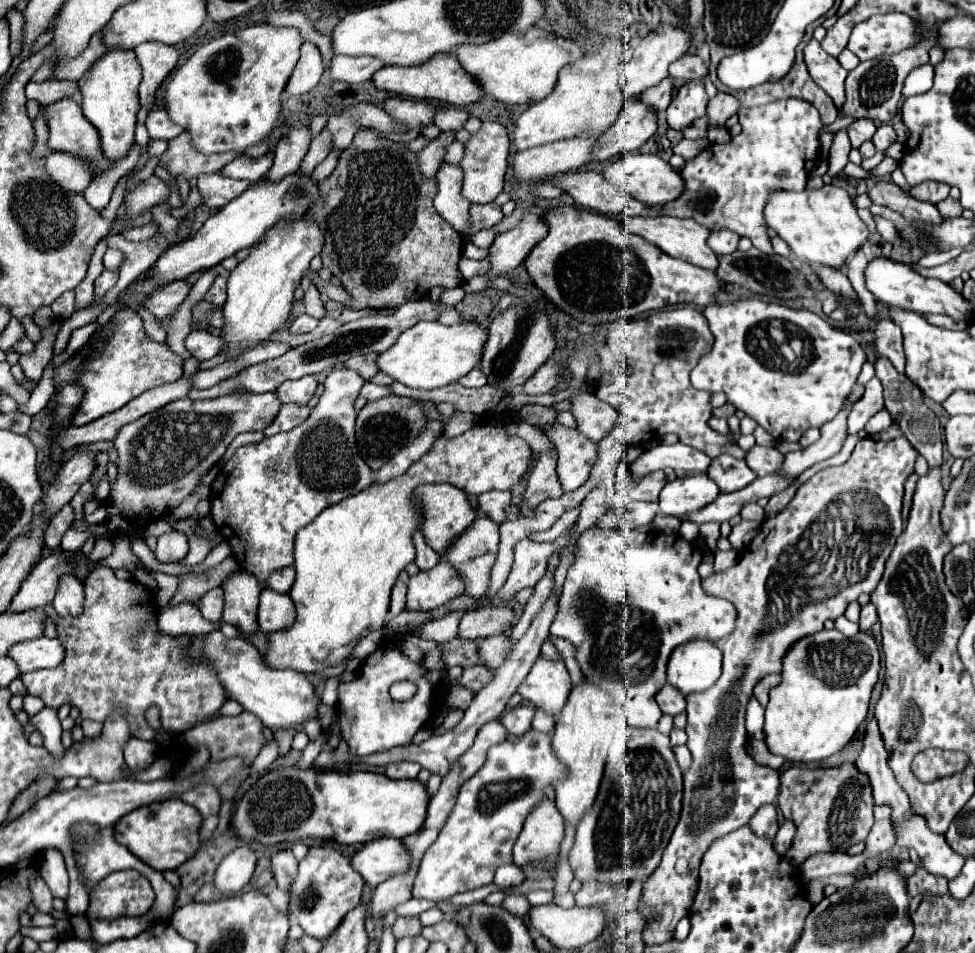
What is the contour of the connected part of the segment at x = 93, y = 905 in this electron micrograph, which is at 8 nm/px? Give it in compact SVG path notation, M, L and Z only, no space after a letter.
M117 870L89 894L89 918L143 916L155 900L153 888L137 870Z

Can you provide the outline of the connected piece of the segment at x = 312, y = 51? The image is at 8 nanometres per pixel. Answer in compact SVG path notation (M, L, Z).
M305 42L301 46L301 58L287 82L285 94L289 96L301 96L305 92L309 92L311 88L315 88L321 80L323 74L323 62L321 62L321 54L317 50L315 44Z

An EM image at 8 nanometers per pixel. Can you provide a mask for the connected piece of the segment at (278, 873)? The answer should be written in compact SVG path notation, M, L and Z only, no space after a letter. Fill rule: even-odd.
M291 850L275 852L271 856L271 868L273 868L273 874L275 874L275 880L277 880L279 888L289 892L291 882L293 882L295 874L297 874L297 860L295 860L293 852Z

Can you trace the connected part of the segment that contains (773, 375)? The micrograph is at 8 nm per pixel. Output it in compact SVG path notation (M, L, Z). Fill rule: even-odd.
M747 298L727 304L713 304L703 310L715 340L711 352L705 354L691 370L691 384L699 390L709 390L711 394L723 392L727 402L757 420L757 424L763 426L775 440L797 442L805 430L819 428L823 422L835 418L843 406L843 400L853 390L867 354L849 332L833 328L817 314L771 304L771 318L791 320L811 338L809 346L797 354L793 364L789 364L789 370L773 370L757 360L757 356L747 348L747 334L753 328L753 314L757 316L757 306L761 306L759 312L763 312L765 302Z

